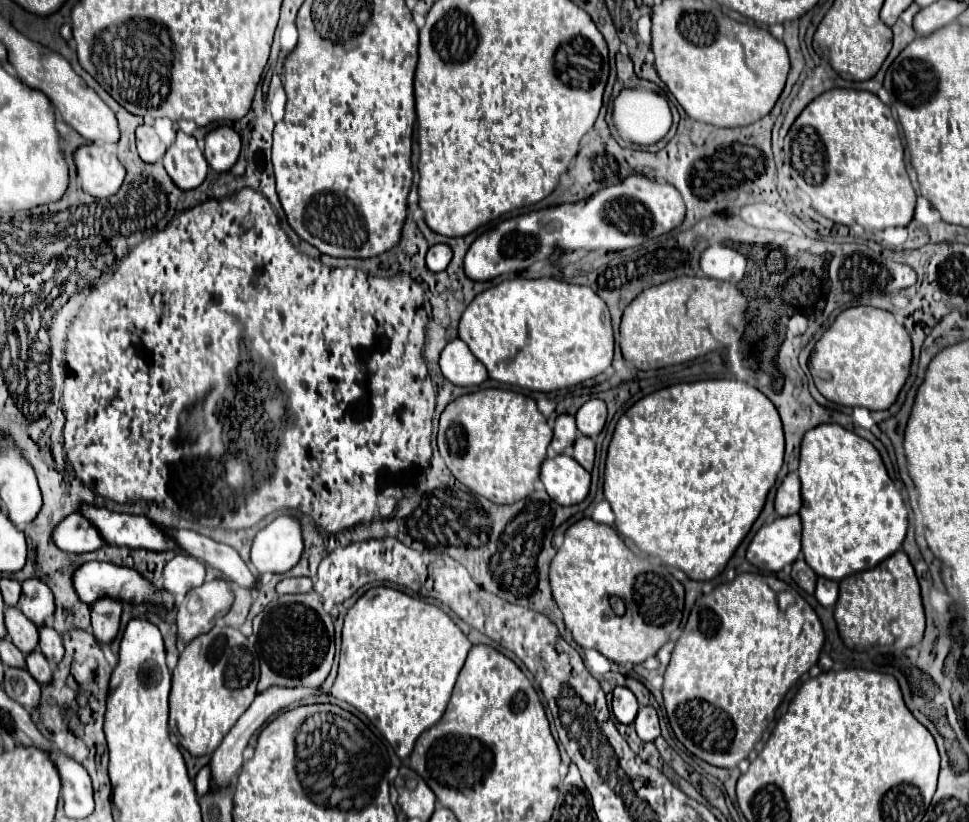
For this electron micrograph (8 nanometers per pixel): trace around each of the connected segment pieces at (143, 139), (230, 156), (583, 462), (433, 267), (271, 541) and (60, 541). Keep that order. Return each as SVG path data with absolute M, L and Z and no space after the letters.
M151 125L137 127L137 151L145 163L159 163L167 151L165 143L157 137Z
M217 127L205 139L205 159L217 173L227 173L239 157L241 139L231 127Z
M579 435L575 441L575 453L573 459L585 469L591 471L593 469L593 461L595 461L595 441L591 437Z
M433 245L429 247L427 251L427 269L433 271L433 273L439 273L439 271L445 271L447 265L451 263L451 249L449 245Z
M281 515L257 533L251 547L251 565L259 575L285 573L299 561L301 551L303 537L299 521Z
M81 513L63 519L57 525L57 531L53 531L53 541L57 543L57 547L61 547L61 551L69 553L89 553L109 545L101 537L97 527Z

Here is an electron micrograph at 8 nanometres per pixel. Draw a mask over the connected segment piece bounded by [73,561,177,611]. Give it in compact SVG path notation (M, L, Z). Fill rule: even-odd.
M89 561L85 565L81 565L75 575L73 575L73 585L77 587L77 595L79 599L83 599L85 603L93 605L97 599L109 597L109 599L119 599L123 603L133 603L133 605L157 605L165 611L173 611L175 609L175 597L165 591L163 587L153 585L151 581L147 581L145 577L141 577L141 573L137 573L135 569L129 567L119 567L113 563L99 563L99 561Z

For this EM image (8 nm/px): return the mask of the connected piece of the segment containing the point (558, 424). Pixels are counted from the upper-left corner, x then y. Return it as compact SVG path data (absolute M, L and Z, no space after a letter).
M559 415L555 421L555 437L551 441L551 449L555 453L563 453L567 447L573 445L575 437L577 437L575 417L573 415Z

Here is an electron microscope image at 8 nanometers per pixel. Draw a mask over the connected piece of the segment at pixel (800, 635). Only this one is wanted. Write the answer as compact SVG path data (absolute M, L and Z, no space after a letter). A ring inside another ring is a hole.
M741 573L731 583L723 583L711 593L701 595L687 617L665 669L663 699L677 739L687 751L715 767L737 767L737 763L751 753L753 745L773 721L783 695L819 659L825 639L823 627L815 611L799 597L799 593L781 582L769 575ZM781 589L795 595L795 603L785 611L777 605L777 593Z

